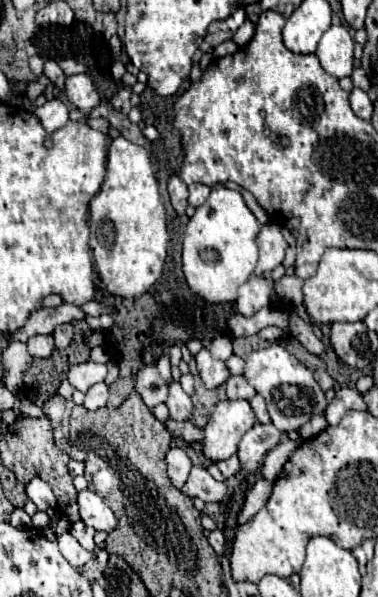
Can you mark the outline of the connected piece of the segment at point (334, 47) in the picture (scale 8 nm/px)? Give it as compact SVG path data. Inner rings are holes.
M332 25L320 39L316 55L322 67L336 79L350 77L354 69L354 39L344 25Z

